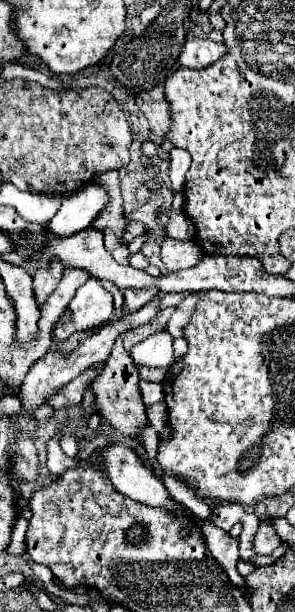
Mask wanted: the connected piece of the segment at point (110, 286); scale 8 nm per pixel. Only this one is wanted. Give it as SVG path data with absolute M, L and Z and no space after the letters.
M100 280L100 284L104 288L106 288L109 292L112 293L113 295L113 300L114 300L114 307L117 311L121 311L123 305L124 305L124 297L123 297L123 292L116 286L114 283L107 281L107 280Z

